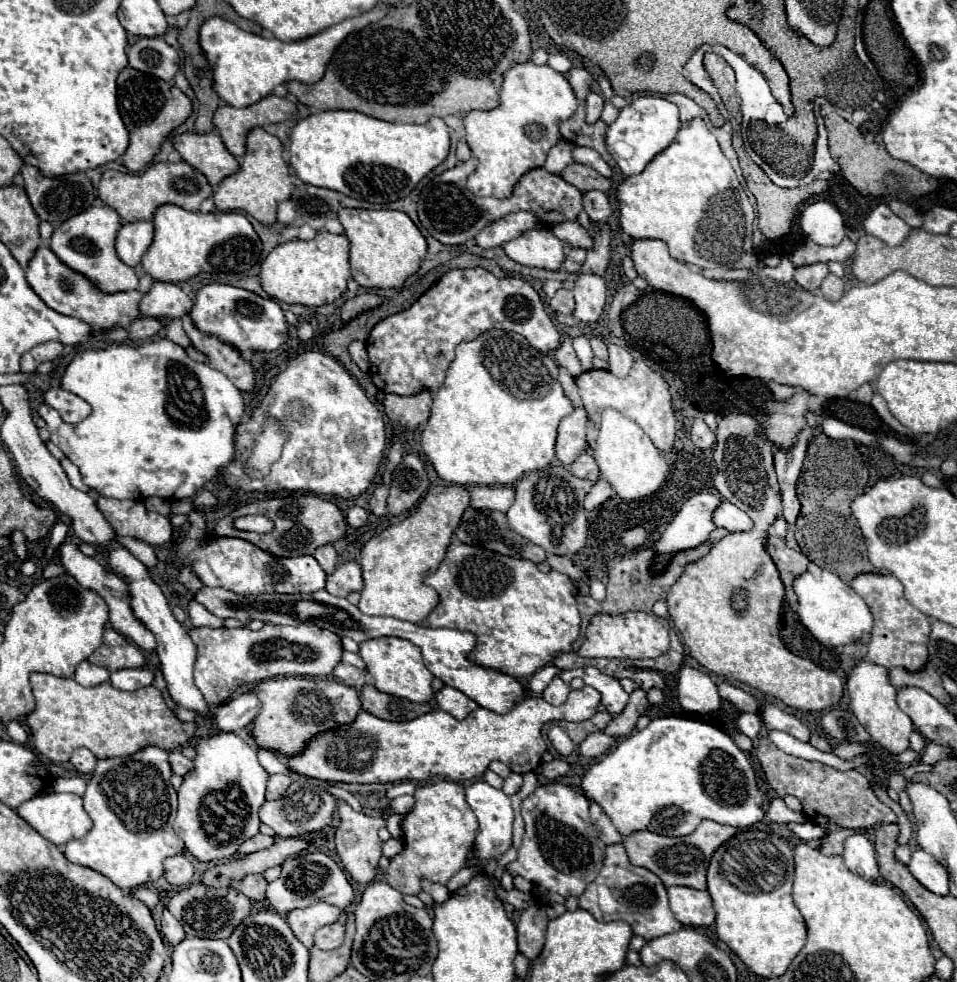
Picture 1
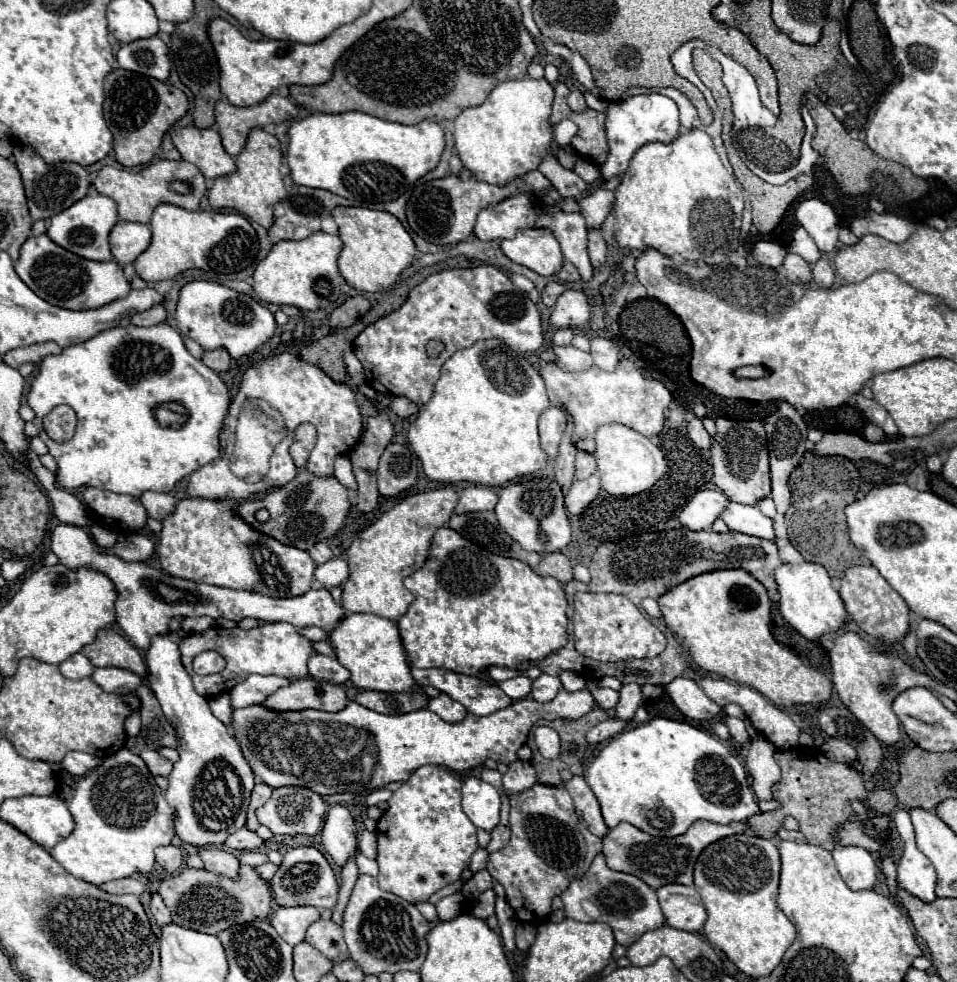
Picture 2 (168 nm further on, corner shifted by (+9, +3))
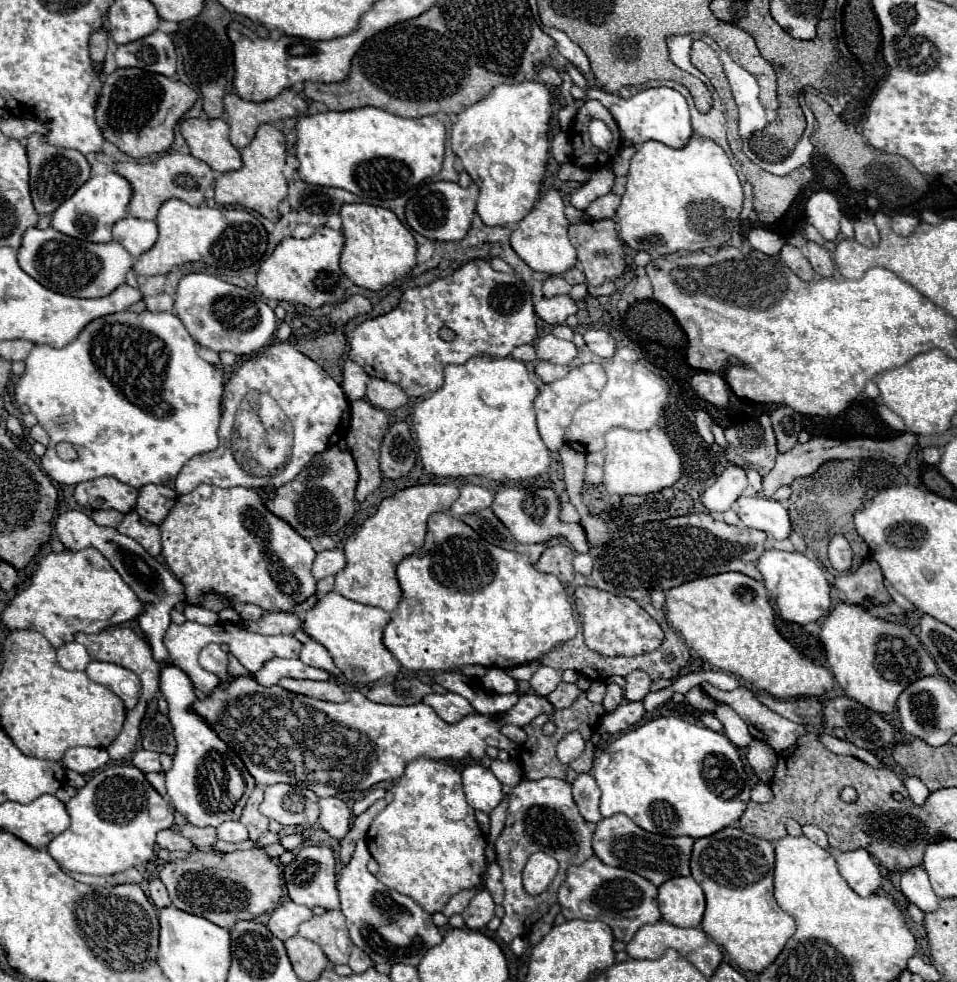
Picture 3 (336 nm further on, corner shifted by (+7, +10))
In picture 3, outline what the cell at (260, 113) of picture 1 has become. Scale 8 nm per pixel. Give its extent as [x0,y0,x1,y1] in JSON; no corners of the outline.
[224,90,308,148]

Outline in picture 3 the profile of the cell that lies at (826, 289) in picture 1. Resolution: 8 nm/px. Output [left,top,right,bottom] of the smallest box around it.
[806,242,834,278]

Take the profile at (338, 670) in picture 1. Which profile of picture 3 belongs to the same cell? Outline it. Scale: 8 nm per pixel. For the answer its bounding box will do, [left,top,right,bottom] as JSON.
[300,640,340,676]

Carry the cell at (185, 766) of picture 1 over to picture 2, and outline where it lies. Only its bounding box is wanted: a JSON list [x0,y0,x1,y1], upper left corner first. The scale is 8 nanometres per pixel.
[140,749,172,777]

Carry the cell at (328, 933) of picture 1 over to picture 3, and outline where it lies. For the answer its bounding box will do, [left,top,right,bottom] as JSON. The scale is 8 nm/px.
[300,910,352,966]

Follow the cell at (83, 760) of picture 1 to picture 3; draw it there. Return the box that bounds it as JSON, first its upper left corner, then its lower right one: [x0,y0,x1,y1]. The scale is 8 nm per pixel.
[62,748,108,774]

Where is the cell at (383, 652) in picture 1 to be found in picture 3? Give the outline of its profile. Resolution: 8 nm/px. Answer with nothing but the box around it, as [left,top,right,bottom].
[302,592,400,684]

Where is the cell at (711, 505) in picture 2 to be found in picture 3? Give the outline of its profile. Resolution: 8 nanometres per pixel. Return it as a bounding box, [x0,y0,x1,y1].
[702,464,748,514]

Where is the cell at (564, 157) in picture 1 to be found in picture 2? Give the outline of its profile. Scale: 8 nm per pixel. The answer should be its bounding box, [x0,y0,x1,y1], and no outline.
[538,149,588,197]

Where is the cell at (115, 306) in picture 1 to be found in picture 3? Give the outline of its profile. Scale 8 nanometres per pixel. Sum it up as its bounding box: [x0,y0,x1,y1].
[18,228,134,298]

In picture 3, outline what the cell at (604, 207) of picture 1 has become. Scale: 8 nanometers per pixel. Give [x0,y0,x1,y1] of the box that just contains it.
[584,192,620,220]

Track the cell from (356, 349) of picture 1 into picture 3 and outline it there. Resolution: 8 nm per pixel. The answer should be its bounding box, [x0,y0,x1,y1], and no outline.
[342,360,368,402]

